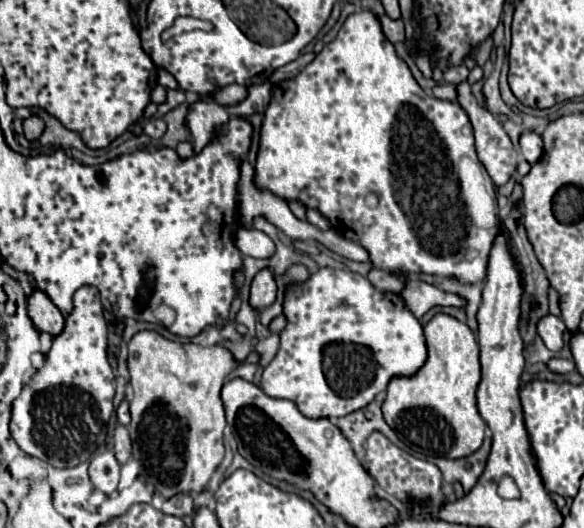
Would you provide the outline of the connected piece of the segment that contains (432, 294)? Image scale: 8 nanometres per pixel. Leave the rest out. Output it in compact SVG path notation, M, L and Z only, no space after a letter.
M406 279L406 287L402 291L402 297L404 297L408 309L414 313L416 319L422 319L422 315L428 309L432 309L434 305L456 307L456 309L466 307L466 299L464 297L446 293L446 291L434 287L434 285L428 285L424 281L414 281L414 279Z

